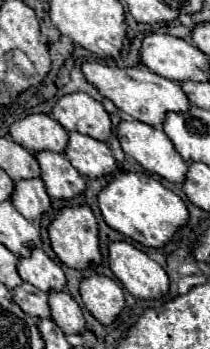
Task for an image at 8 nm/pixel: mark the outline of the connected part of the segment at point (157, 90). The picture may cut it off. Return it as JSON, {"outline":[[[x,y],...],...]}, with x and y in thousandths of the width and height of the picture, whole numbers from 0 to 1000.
{"outline":[[[405,178],[395,183],[405,223],[481,264],[481,275],[519,281],[567,315],[605,321],[662,350],[767,361],[795,321],[890,321],[910,309],[900,281],[862,258],[862,246],[824,229],[795,229],[738,206],[719,206],[700,189],[652,195],[519,195],[462,178]]]}

